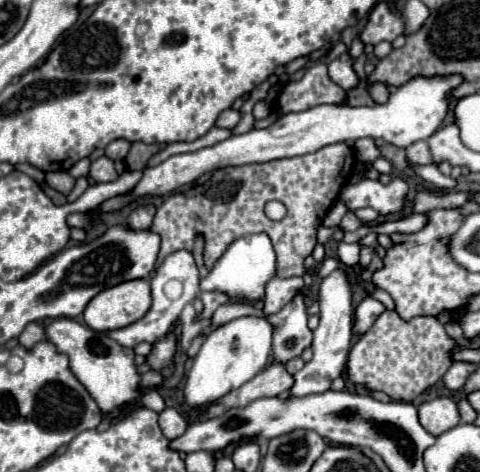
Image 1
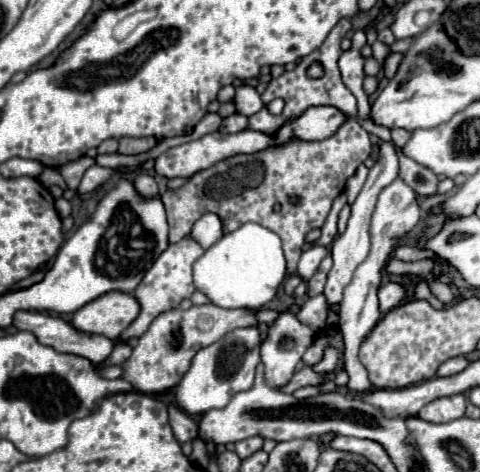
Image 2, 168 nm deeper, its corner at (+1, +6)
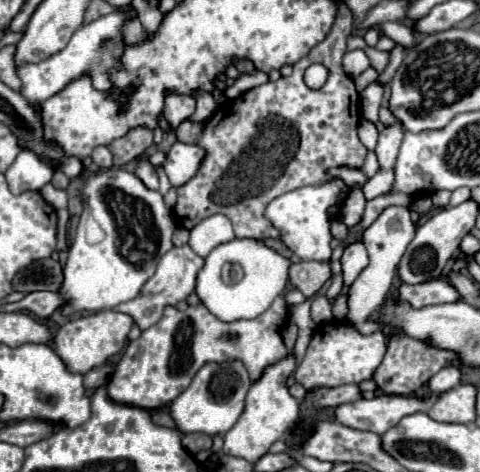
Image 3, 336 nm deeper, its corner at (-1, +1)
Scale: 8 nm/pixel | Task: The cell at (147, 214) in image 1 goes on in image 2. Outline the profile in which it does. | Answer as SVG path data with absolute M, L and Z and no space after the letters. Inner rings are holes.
M138 175L134 179L134 187L140 193L140 197L144 197L144 199L158 197L158 185L156 185L154 177L150 177L150 175Z

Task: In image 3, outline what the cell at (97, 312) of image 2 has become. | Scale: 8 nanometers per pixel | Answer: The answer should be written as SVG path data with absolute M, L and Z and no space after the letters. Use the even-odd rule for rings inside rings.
M102 310L92 316L70 320L56 332L56 336L52 340L52 350L64 360L64 364L70 372L86 374L94 368L106 364L114 354L120 354L124 350L132 324L134 324L134 320L128 314L114 312L114 310Z

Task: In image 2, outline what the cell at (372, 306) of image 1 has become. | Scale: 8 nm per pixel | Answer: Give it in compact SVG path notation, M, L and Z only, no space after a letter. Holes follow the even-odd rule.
M386 283L380 287L378 301L380 301L380 313L388 313L390 309L398 307L406 297L406 287L400 283Z

